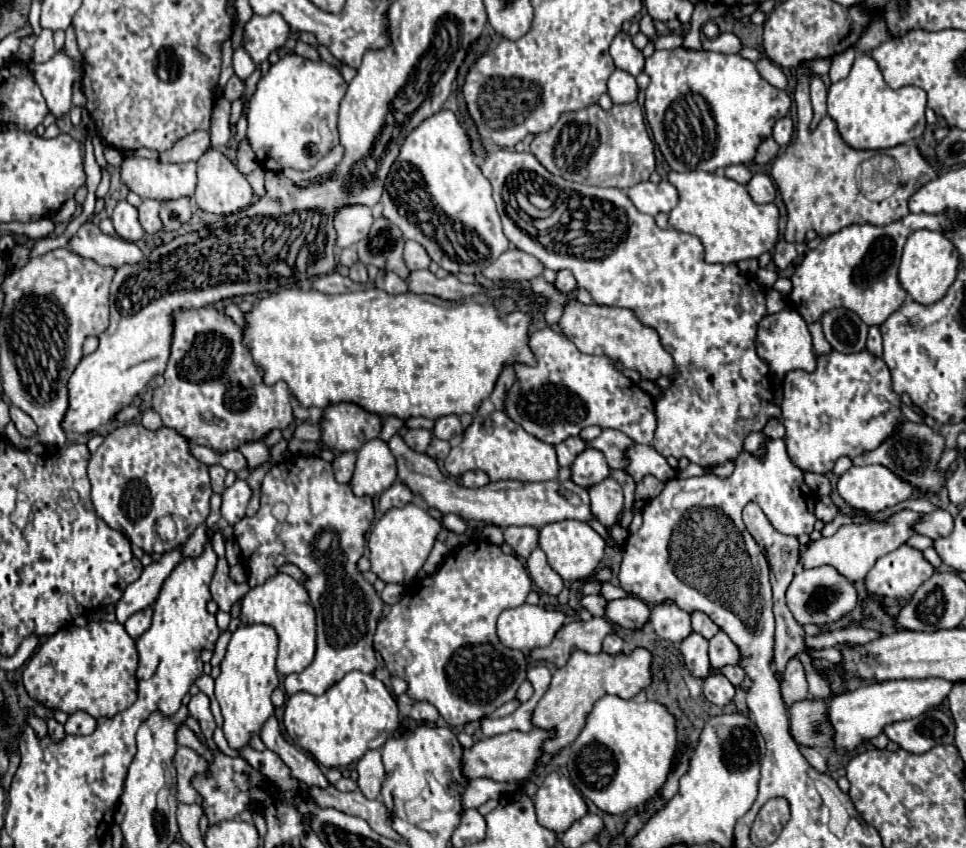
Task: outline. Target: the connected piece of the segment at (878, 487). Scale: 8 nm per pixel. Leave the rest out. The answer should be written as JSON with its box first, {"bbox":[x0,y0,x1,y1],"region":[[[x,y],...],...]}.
{"bbox":[837,466,913,512],"region":[[[851,466],[837,482],[841,498],[853,508],[879,512],[913,494],[913,486],[885,466]]]}

